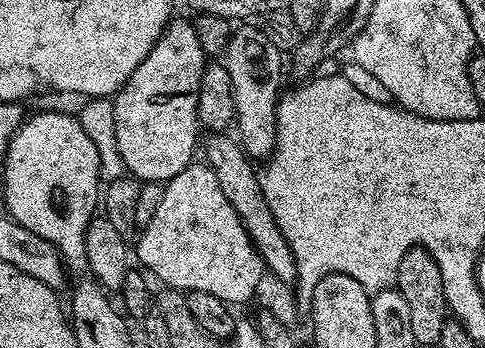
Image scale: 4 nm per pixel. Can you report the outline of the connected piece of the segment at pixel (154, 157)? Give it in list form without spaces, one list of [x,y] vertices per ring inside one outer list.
[[[174,17],[148,57],[136,65],[128,81],[113,96],[116,145],[133,178],[165,185],[195,158],[194,146],[200,143],[198,90],[207,66],[208,57],[196,37],[193,22]]]

